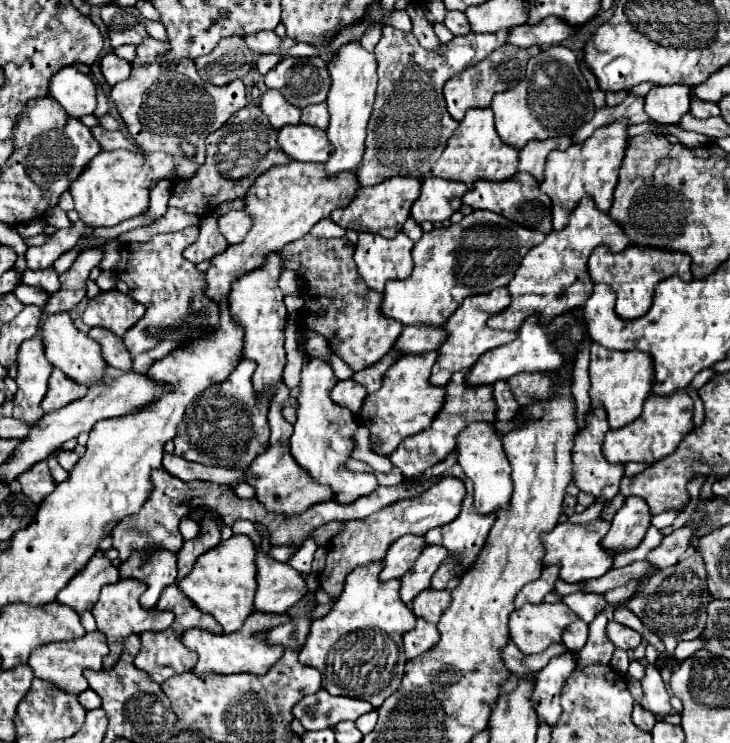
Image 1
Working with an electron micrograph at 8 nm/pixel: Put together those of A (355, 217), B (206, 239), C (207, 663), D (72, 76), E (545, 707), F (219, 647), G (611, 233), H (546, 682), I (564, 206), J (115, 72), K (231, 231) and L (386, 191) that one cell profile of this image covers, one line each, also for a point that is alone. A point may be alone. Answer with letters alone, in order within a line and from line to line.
A L
B
C F
D
E H
G
I
J
K

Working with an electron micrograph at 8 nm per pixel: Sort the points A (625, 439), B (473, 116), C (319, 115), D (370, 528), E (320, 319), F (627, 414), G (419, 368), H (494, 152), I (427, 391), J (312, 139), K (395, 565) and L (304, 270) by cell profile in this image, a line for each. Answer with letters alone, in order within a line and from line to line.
A
B H
C
D
E L
F
G I
J
K

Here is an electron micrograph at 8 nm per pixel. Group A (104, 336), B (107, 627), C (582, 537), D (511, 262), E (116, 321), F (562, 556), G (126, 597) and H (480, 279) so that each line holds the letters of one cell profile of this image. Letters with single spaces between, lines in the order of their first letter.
A
B G
C F
D H
E

